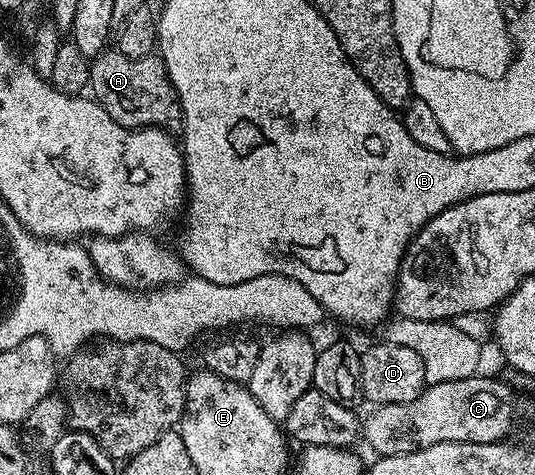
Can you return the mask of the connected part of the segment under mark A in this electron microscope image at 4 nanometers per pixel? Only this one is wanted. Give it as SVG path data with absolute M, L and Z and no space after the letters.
M116 49L103 51L91 62L89 90L121 127L158 127L171 133L183 130L178 91L168 77L164 61L157 54L133 59L124 57Z

